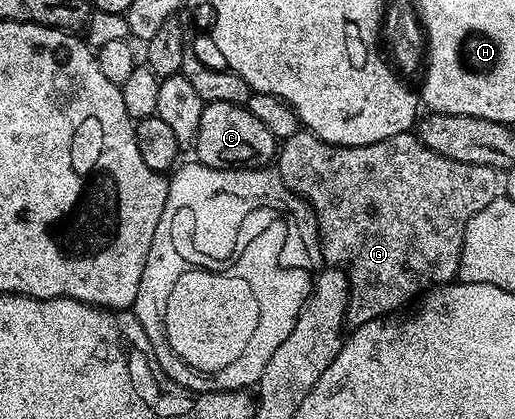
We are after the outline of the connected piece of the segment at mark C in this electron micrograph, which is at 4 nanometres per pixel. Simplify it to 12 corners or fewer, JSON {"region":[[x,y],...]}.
{"region":[[204,106],[193,144],[207,167],[267,165],[277,140],[246,106]]}

